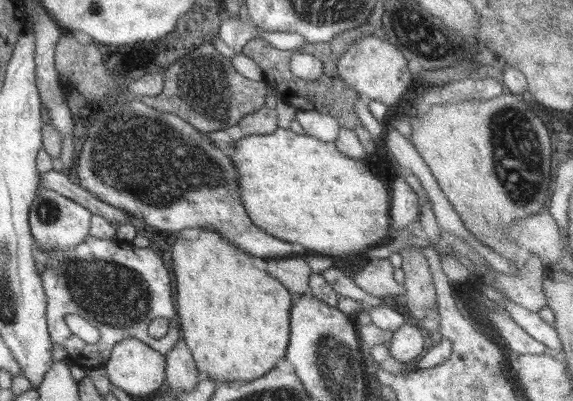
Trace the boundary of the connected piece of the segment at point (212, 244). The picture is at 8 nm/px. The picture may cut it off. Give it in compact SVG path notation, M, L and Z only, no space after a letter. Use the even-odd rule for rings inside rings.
M202 228L199 235L198 239L183 239L179 237L170 245L172 271L174 271L174 277L176 277L176 312L181 326L181 335L188 349L192 352L196 369L200 372L205 371L208 374L207 379L212 379L218 384L259 379L275 367L280 357L285 357L286 355L293 295L288 292L288 289L280 281L271 277L266 271L257 269L253 265L254 258L252 255L248 255L242 249L235 247L230 241L227 241L222 235L218 234L218 232L214 232L214 228Z

